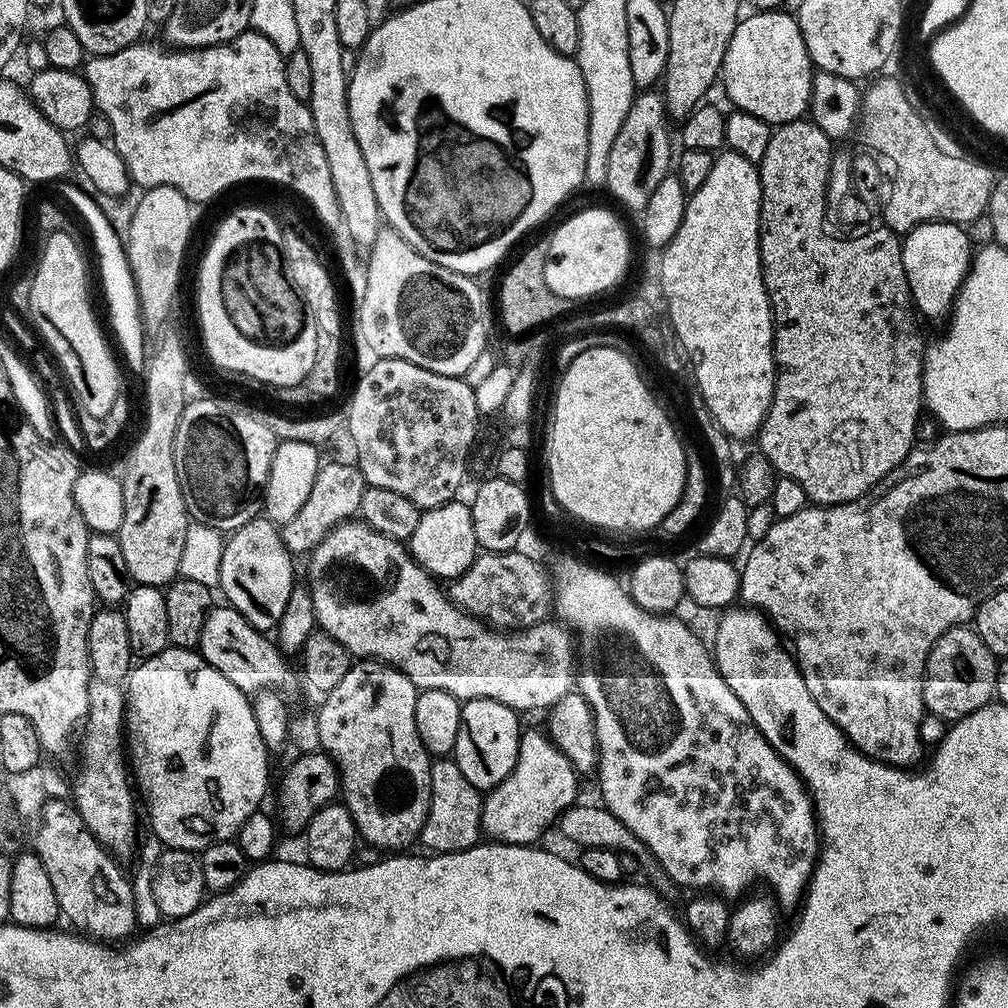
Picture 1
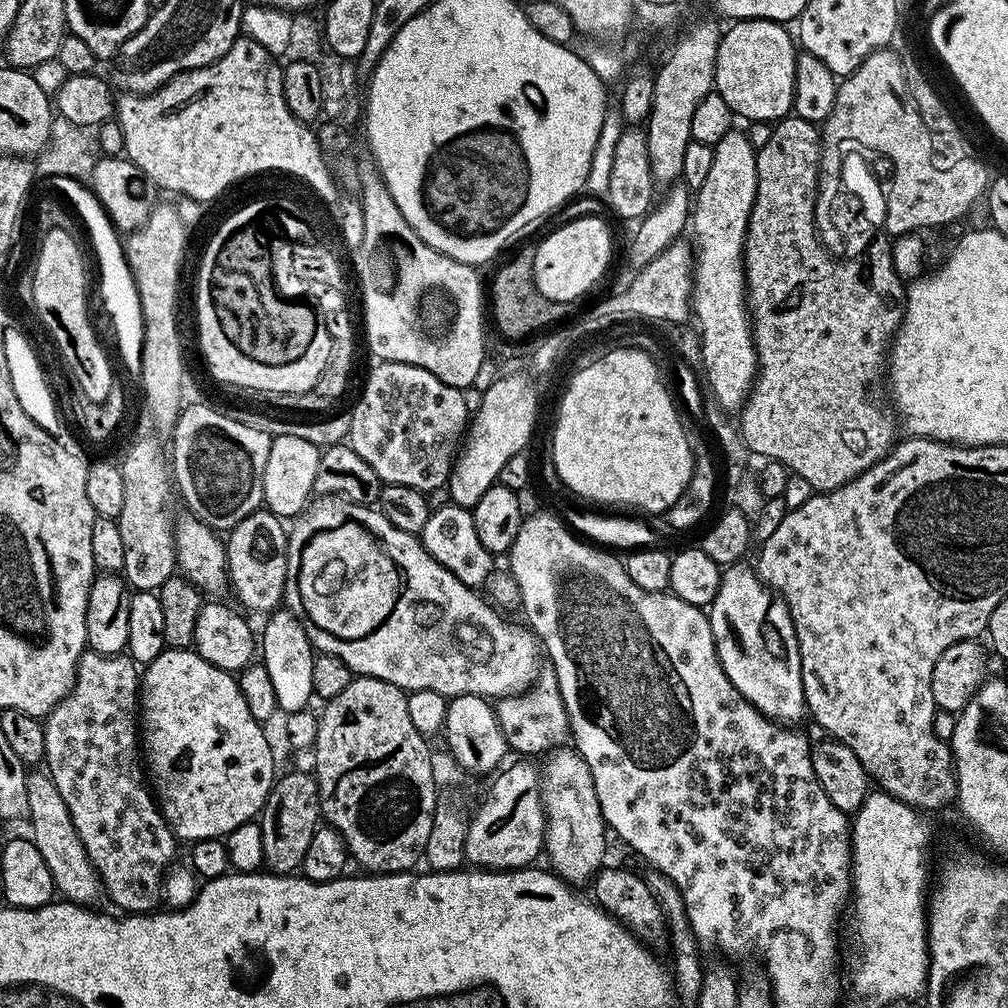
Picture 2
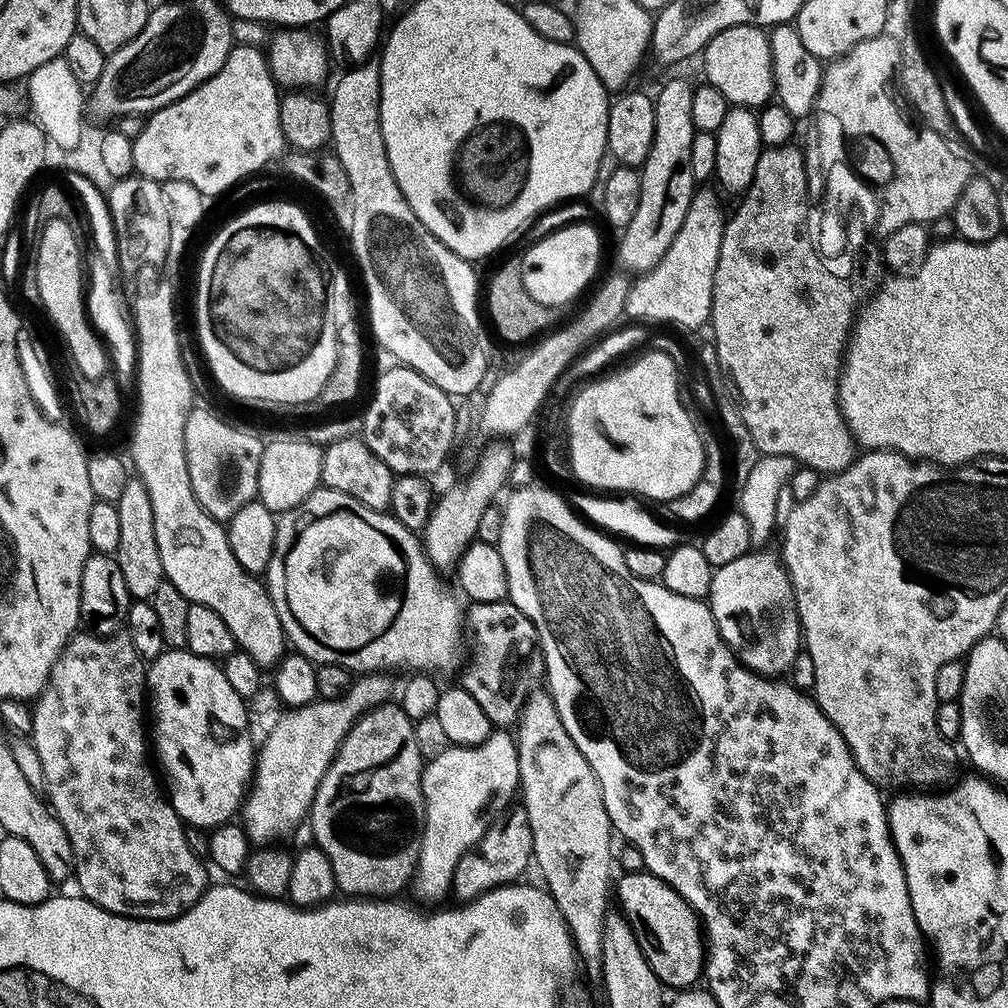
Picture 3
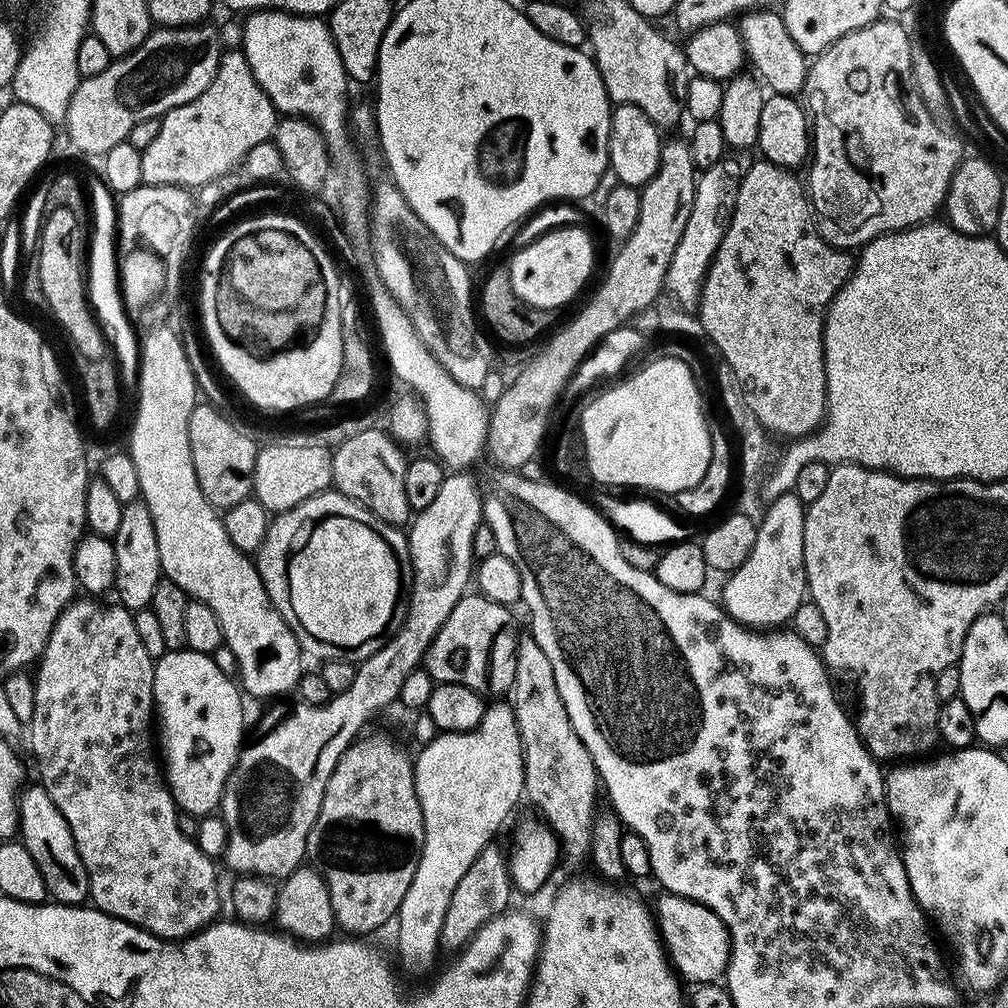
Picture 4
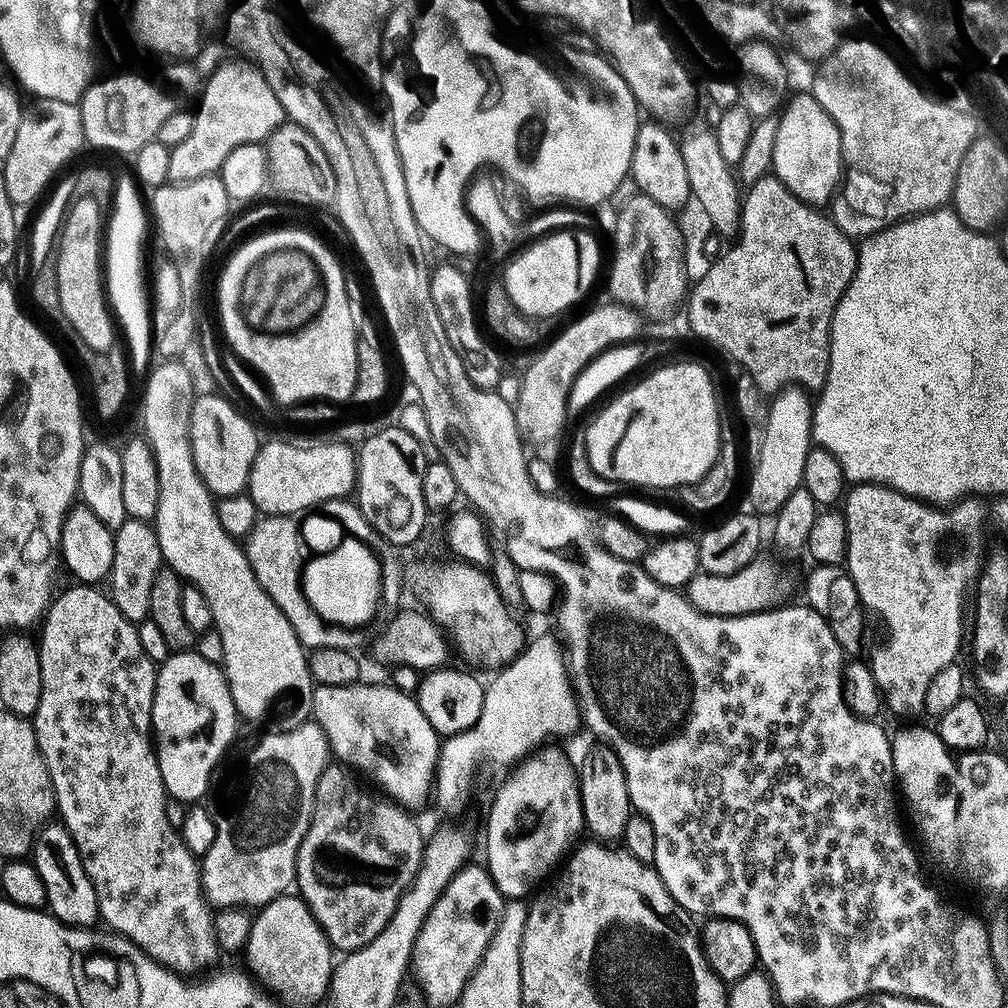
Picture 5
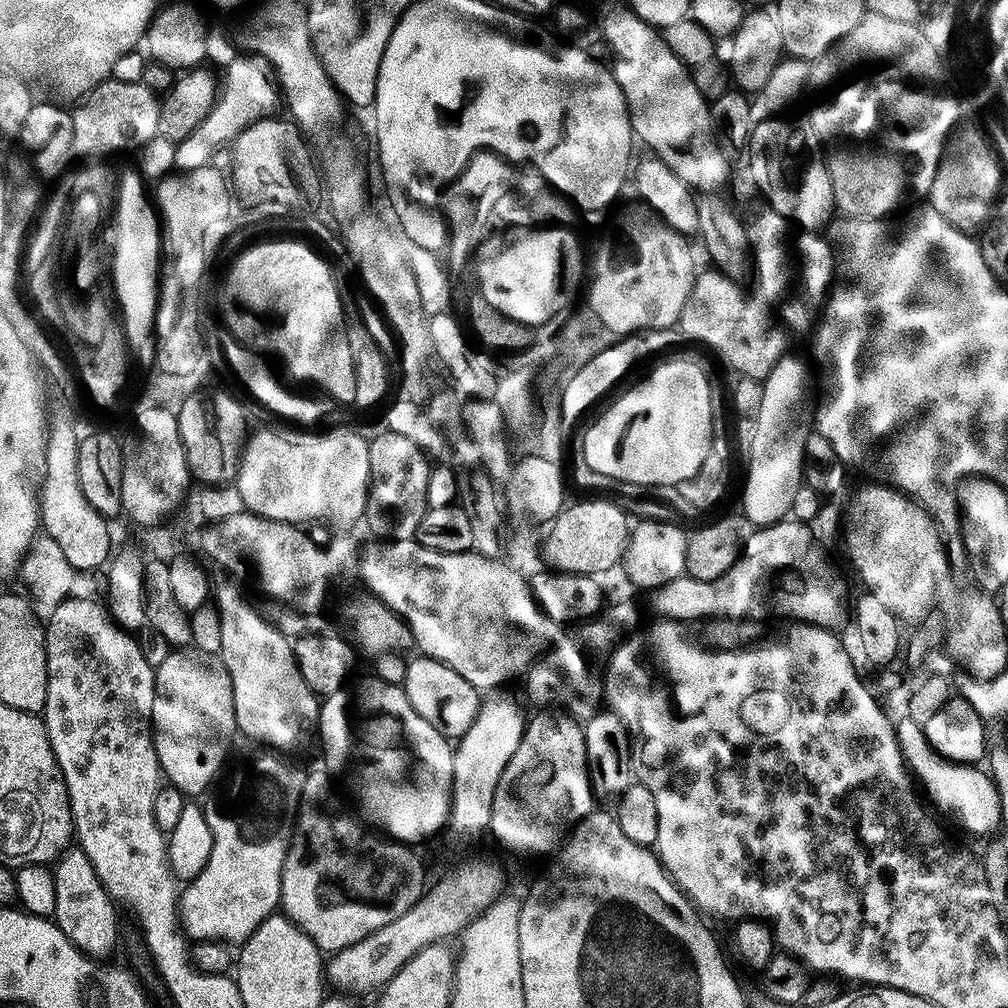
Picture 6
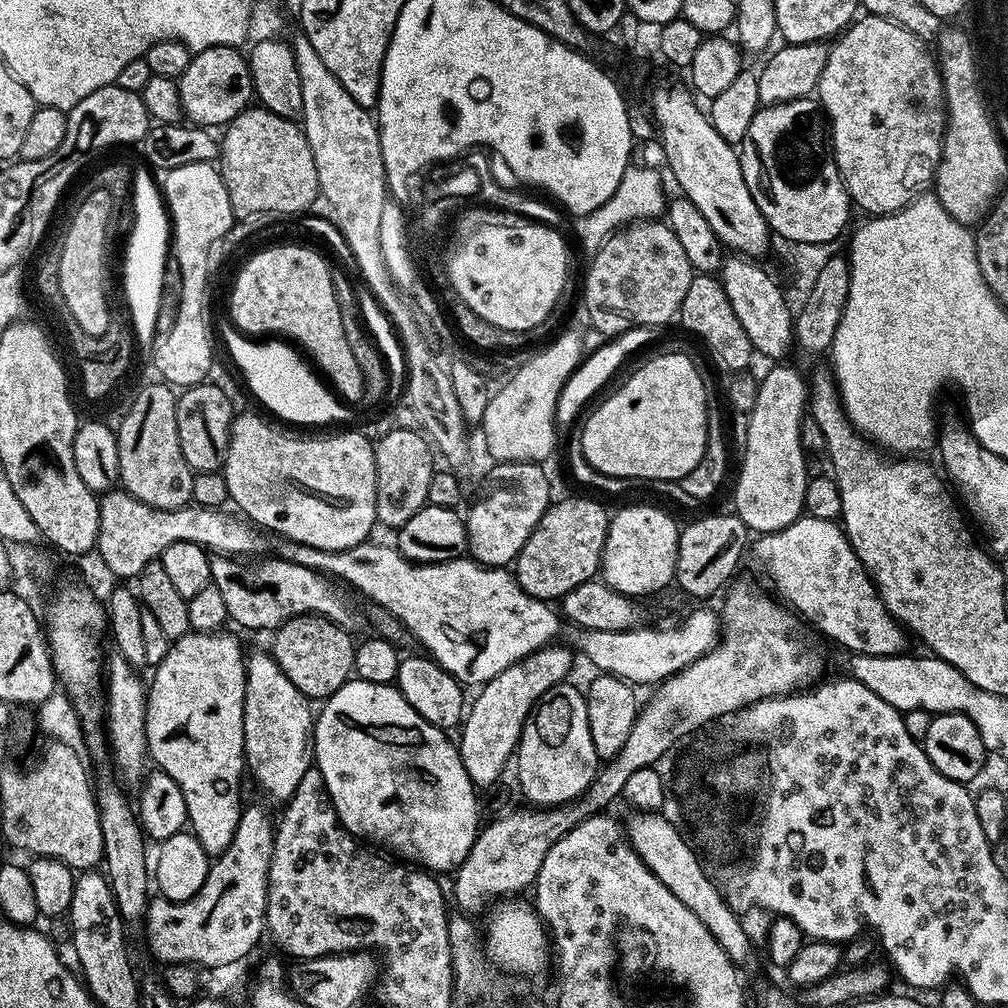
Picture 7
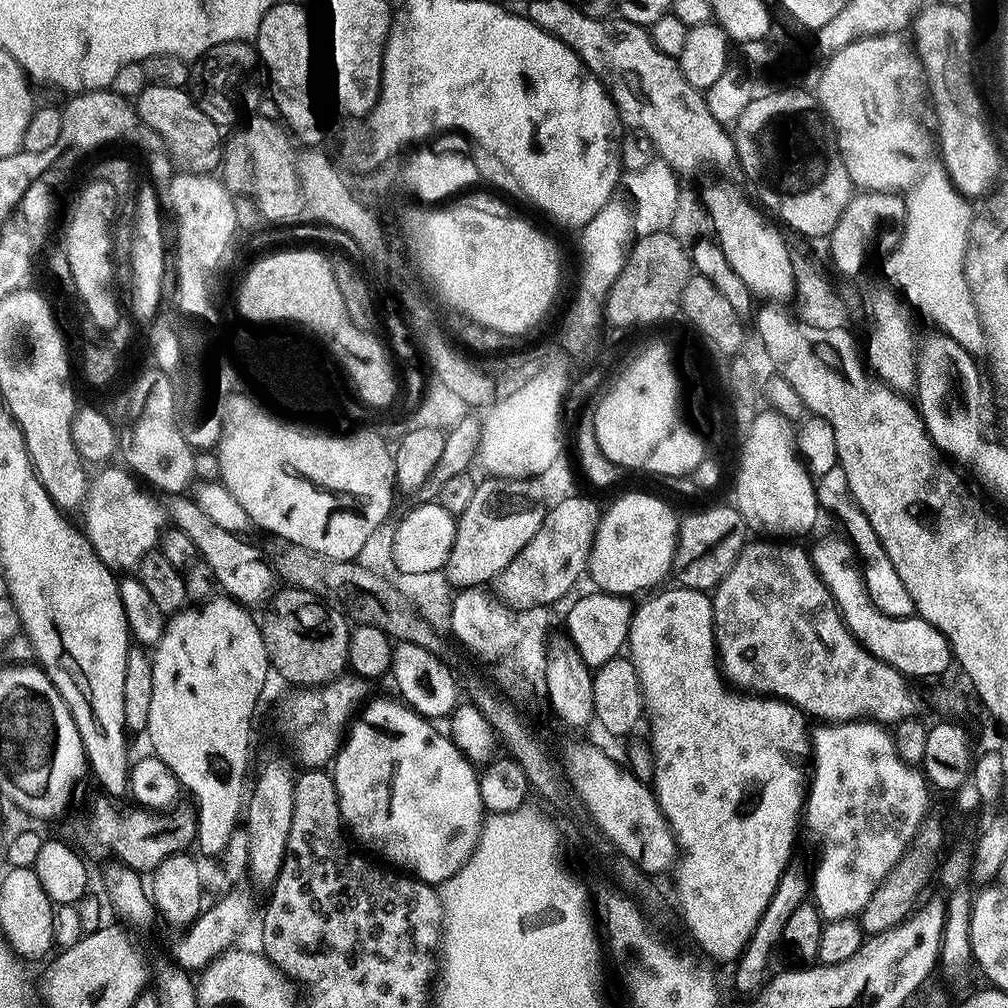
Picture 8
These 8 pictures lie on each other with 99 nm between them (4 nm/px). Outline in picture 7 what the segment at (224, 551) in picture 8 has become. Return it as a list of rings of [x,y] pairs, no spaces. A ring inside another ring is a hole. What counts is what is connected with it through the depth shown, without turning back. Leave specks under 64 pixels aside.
[[[221,555],[215,561],[212,569],[212,583],[221,591],[222,599],[226,602],[228,619],[234,625],[241,624],[244,628],[269,628],[275,630],[287,622],[292,616],[306,616],[315,614],[324,616],[327,620],[341,626],[352,626],[356,616],[352,613],[350,605],[344,601],[344,596],[335,588],[331,579],[325,578],[321,573],[306,566],[296,565],[294,561],[275,558],[275,560],[256,560],[253,564],[244,564],[243,559]]]

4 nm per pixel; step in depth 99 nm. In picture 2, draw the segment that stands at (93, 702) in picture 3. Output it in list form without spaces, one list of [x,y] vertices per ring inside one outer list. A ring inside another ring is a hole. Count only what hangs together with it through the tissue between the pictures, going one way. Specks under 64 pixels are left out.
[[[86,650],[80,656],[80,661],[76,663],[76,680],[72,683],[72,689],[66,694],[66,698],[62,698],[58,702],[58,706],[54,706],[54,710],[48,713],[43,721],[44,733],[46,734],[46,750],[44,751],[43,763],[48,764],[48,767],[46,767],[47,776],[52,780],[54,786],[58,788],[58,792],[62,794],[63,801],[66,802],[70,818],[73,819],[74,830],[77,831],[78,838],[81,839],[81,844],[85,847],[90,862],[96,868],[97,875],[100,876],[103,891],[121,908],[121,913],[124,914],[148,914],[161,903],[161,888],[165,873],[168,872],[170,865],[176,860],[174,858],[176,856],[176,847],[178,847],[176,835],[168,827],[166,818],[160,812],[159,803],[154,799],[153,793],[146,783],[146,772],[141,767],[142,760],[138,755],[138,693],[141,687],[142,680],[138,675],[138,664],[128,654],[107,656],[106,654]]]

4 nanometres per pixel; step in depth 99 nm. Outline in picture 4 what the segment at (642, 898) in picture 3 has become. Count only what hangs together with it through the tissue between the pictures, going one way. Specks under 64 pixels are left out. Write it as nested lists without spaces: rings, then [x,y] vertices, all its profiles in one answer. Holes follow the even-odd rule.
[[[671,894],[661,897],[656,908],[654,904],[654,916],[658,921],[658,931],[668,963],[672,965],[677,977],[684,982],[689,980],[692,986],[717,983],[728,971],[732,949],[732,939],[728,937],[728,928],[722,918],[718,918],[714,910],[693,900]]]

